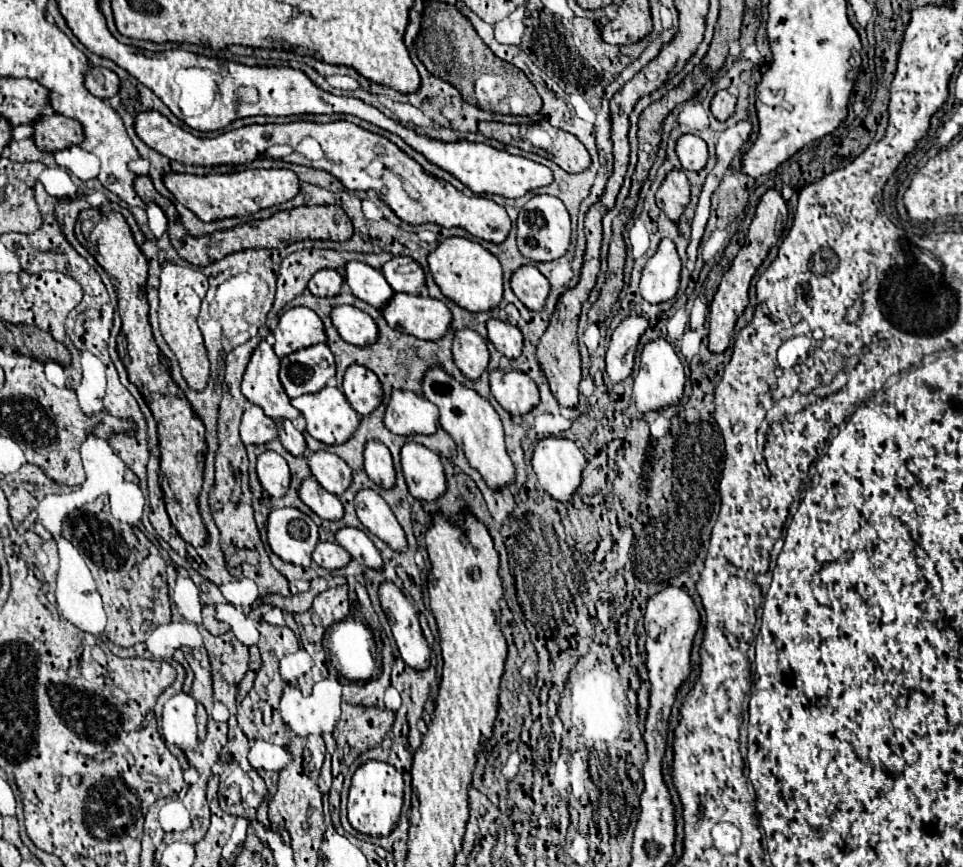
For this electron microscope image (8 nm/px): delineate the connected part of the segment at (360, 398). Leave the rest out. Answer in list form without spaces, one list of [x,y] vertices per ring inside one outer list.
[[[364,366],[346,368],[342,392],[344,392],[346,400],[350,402],[350,406],[362,416],[370,414],[382,400],[382,388],[378,386],[376,374],[366,370]]]

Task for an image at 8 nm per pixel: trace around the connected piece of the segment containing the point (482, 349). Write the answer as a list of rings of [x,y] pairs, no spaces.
[[[470,328],[456,330],[452,354],[454,354],[456,366],[470,380],[476,380],[486,370],[488,358],[490,358],[488,348],[486,348],[486,340]]]

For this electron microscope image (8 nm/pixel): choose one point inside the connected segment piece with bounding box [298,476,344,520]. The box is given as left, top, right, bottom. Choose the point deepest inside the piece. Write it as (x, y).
(326, 505)

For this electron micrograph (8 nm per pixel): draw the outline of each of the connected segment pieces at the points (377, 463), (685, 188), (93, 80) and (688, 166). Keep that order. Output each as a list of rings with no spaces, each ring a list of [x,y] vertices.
[[[368,440],[364,448],[364,468],[366,474],[380,484],[382,488],[394,486],[394,466],[392,466],[392,456],[390,450],[378,442],[378,440]]]
[[[670,170],[656,190],[658,208],[670,218],[678,220],[690,202],[690,182],[682,170]]]
[[[92,66],[86,72],[84,86],[90,94],[94,94],[98,98],[112,98],[118,92],[118,76],[108,68]]]
[[[684,134],[676,140],[676,154],[684,170],[702,170],[708,160],[706,142],[694,134]]]

